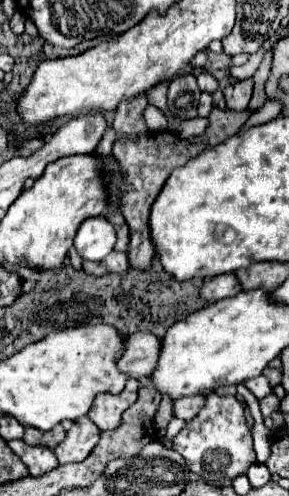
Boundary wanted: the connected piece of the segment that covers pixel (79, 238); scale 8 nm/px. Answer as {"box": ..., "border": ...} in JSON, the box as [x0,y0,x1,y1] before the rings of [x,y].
{"box":[75,217,115,261],"border":[[[89,217],[75,235],[75,249],[85,261],[105,259],[115,245],[115,229],[105,217]]]}

